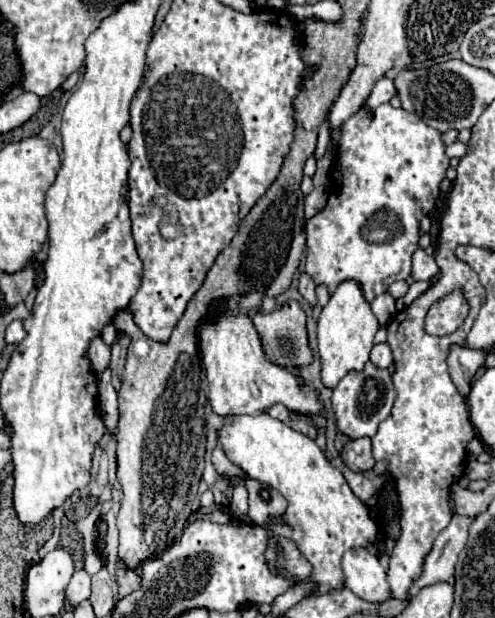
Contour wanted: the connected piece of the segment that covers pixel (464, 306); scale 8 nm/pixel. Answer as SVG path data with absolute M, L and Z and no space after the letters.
M454 288L448 296L436 300L428 310L424 320L424 328L428 334L446 336L456 330L456 322L462 322L468 312L468 302L464 296L464 288Z

